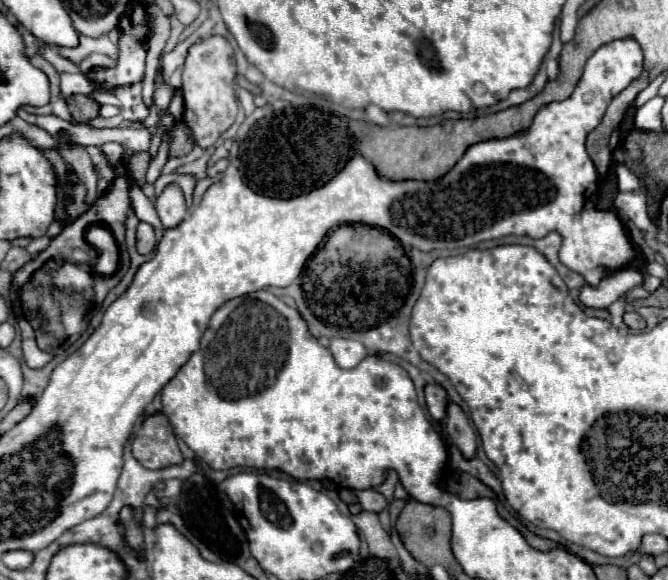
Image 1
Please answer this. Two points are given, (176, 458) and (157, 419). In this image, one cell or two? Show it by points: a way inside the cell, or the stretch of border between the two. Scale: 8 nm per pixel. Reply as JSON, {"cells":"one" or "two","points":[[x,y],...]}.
{"cells":"one","points":[[170,437]]}

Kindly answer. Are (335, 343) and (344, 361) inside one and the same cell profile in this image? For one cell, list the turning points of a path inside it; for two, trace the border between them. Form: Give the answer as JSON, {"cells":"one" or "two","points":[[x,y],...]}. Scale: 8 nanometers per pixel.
{"cells":"one","points":[[341,352]]}

